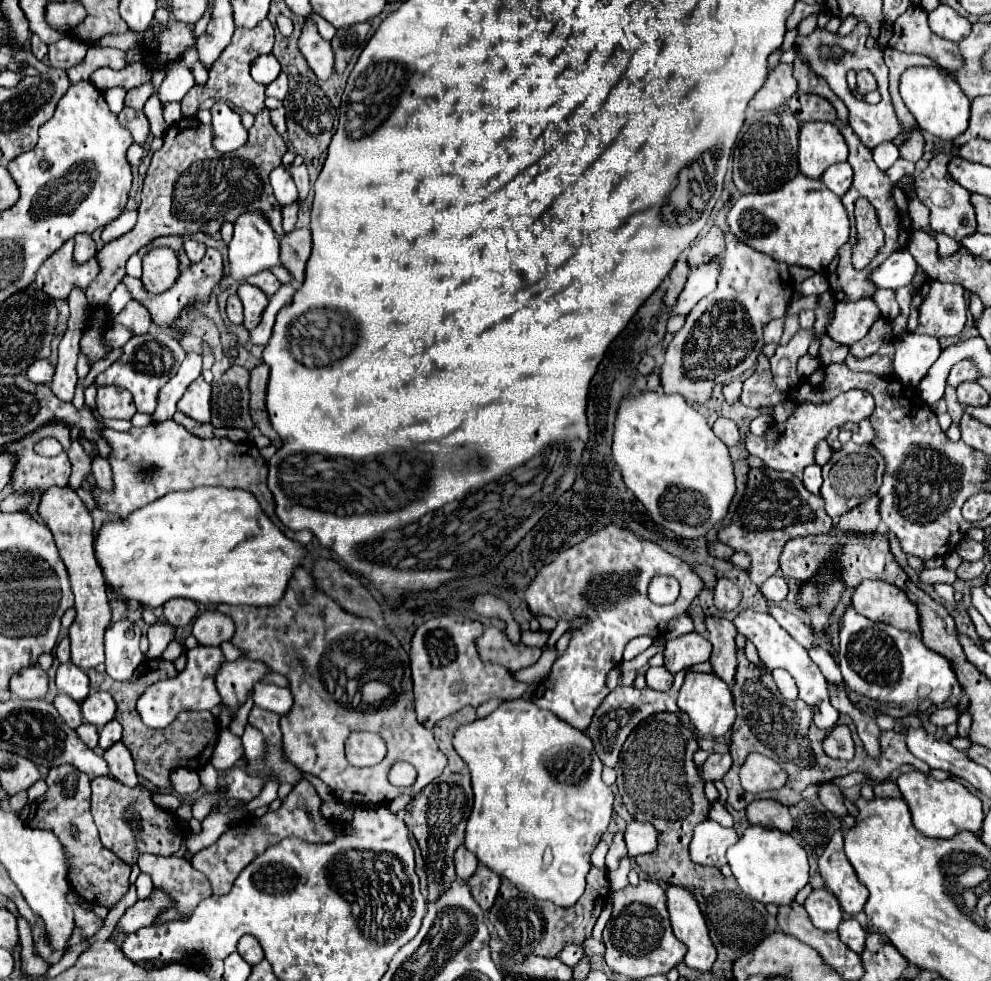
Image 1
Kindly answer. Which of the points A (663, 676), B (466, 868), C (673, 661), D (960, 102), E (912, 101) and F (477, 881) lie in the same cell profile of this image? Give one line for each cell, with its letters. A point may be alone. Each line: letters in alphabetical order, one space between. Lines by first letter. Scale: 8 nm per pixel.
A
B
C
D E
F

